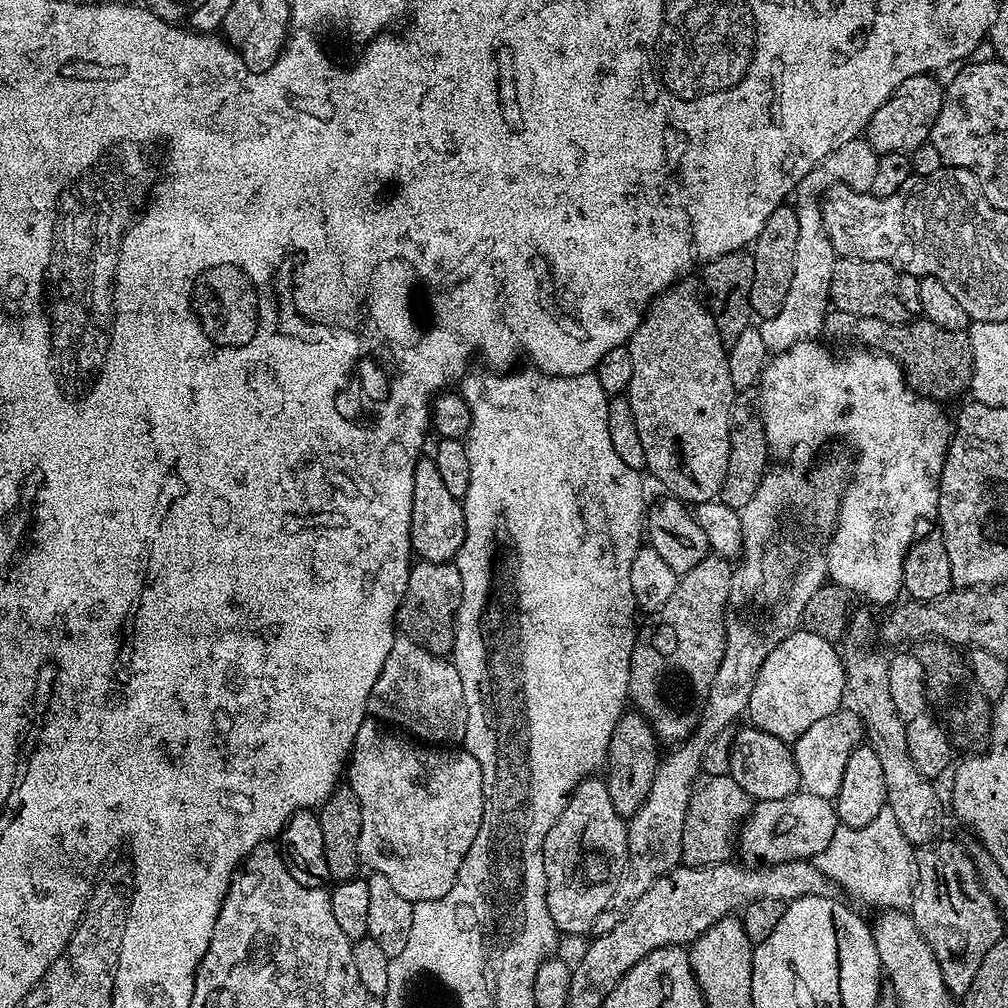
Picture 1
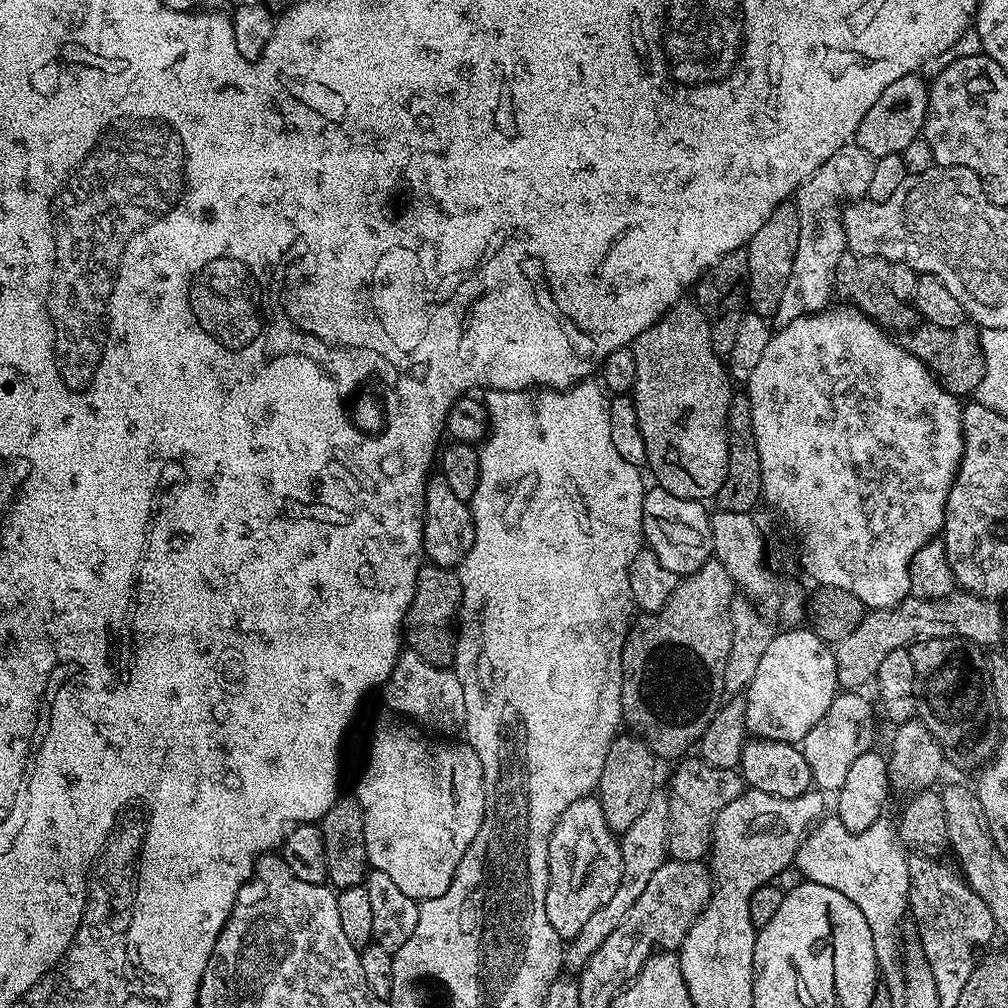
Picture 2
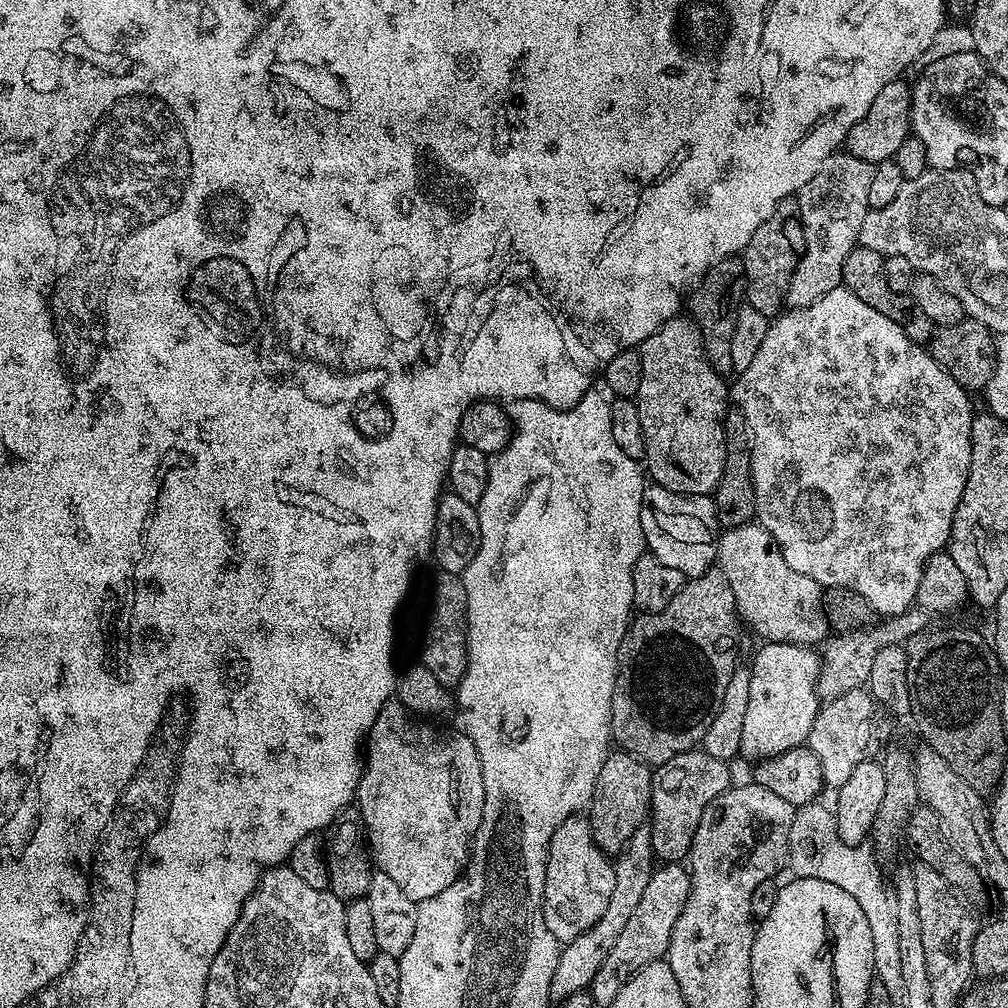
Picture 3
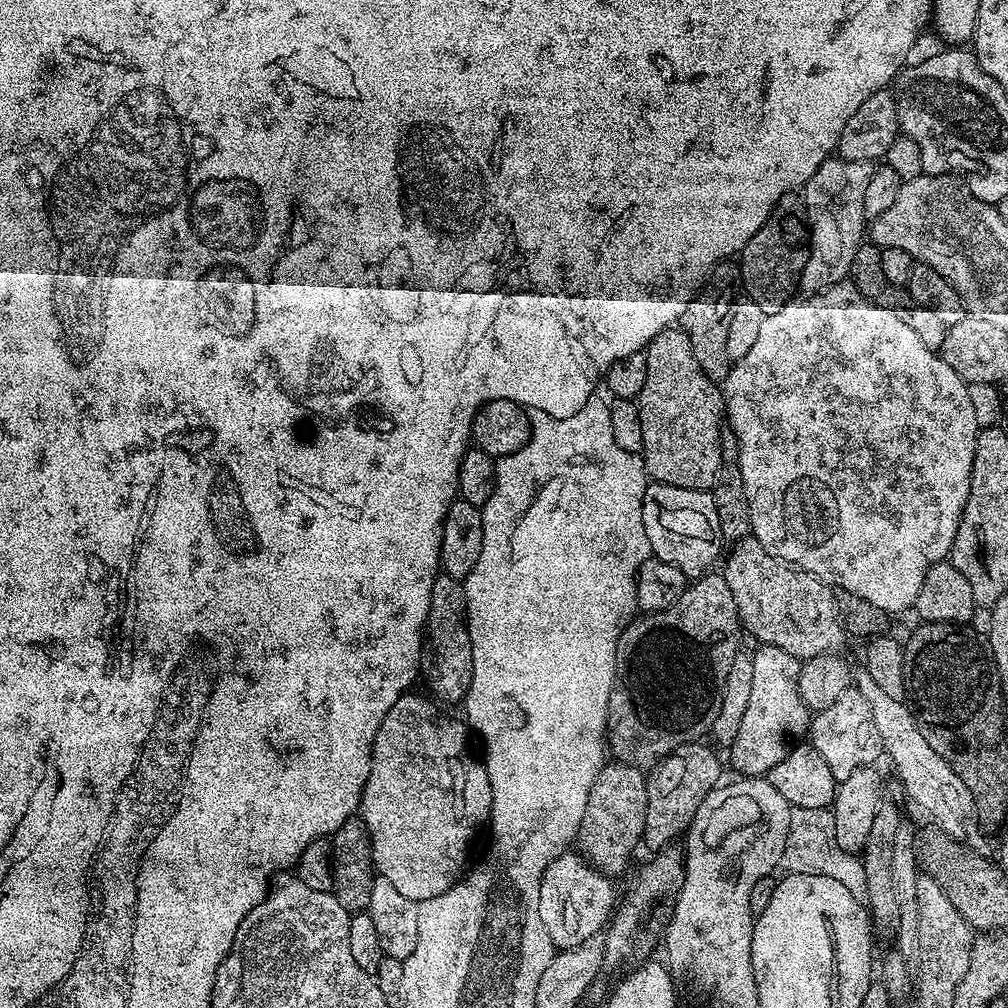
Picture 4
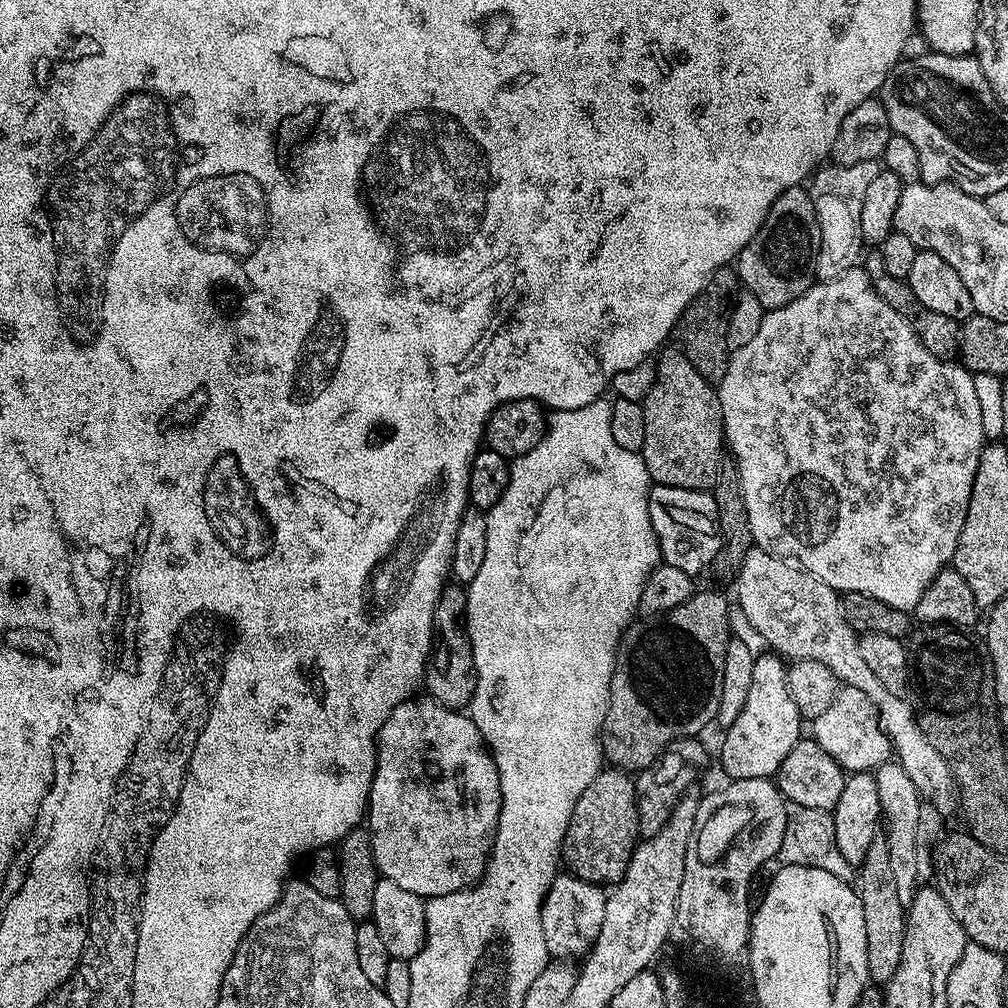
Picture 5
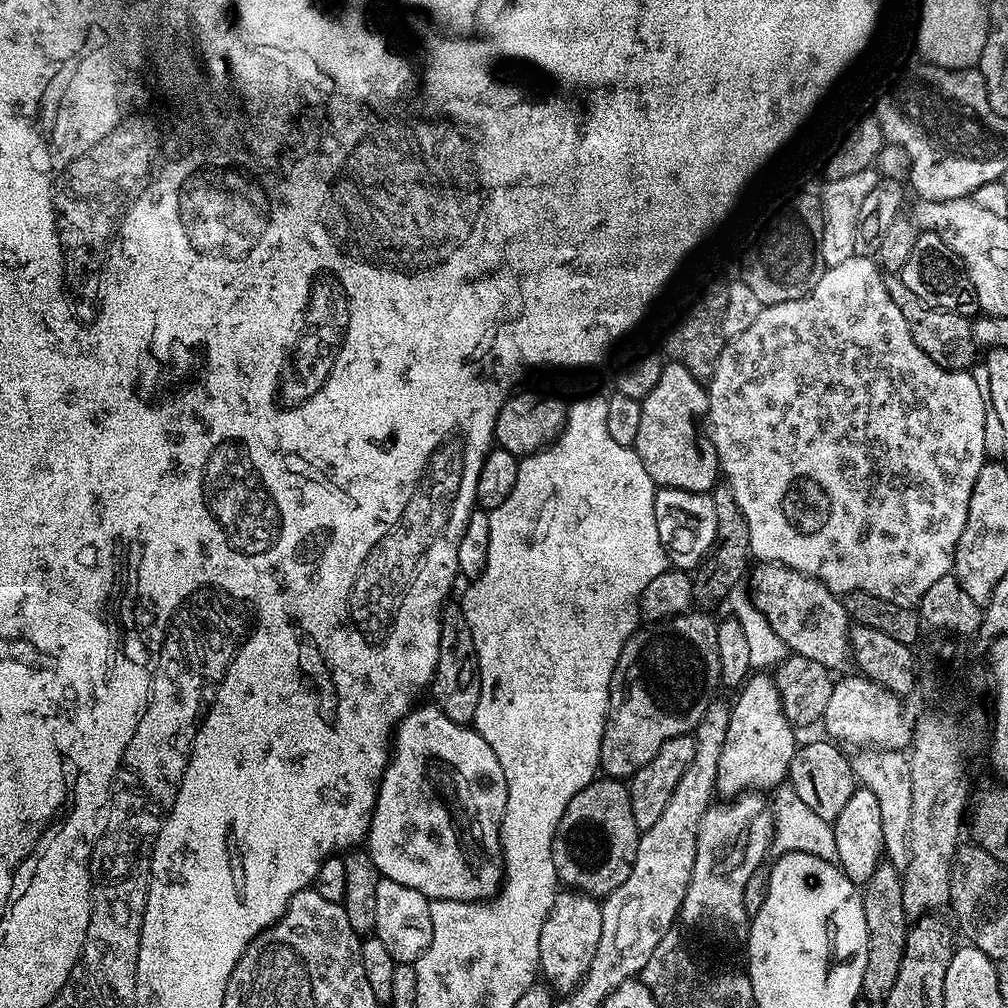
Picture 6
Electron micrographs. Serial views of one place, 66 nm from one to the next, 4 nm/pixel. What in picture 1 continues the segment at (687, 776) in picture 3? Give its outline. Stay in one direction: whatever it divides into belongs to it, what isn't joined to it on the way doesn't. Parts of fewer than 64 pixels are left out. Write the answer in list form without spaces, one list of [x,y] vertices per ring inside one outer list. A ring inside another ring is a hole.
[[[732,775],[707,776],[693,787],[682,830],[680,859],[690,867],[709,867],[731,861],[734,856],[734,837],[745,816],[752,810],[751,796],[734,782]]]

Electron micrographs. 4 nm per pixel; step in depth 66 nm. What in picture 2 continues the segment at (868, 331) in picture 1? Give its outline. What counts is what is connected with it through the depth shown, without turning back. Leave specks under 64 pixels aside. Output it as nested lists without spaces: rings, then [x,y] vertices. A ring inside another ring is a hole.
[[[927,322],[921,323],[913,328],[907,337],[906,347],[908,351],[914,353],[932,371],[932,375],[943,384],[947,392],[954,394],[958,398],[964,398],[967,392],[968,395],[975,393],[977,386],[982,382],[984,355],[980,345],[980,332],[971,323],[965,322],[959,324],[956,328],[943,328]]]

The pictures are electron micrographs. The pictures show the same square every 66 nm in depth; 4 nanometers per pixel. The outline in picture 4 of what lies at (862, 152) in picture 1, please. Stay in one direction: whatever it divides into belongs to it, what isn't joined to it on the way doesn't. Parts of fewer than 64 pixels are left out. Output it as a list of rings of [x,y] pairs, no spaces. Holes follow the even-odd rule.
[[[829,158],[824,160],[822,166],[818,166],[818,170],[814,170],[811,178],[804,183],[802,199],[810,233],[810,251],[806,266],[800,275],[799,287],[805,293],[815,294],[822,292],[830,286],[849,279],[854,254],[858,254],[860,245],[865,243],[866,240],[864,207],[866,206],[866,185],[870,183],[872,169],[873,165],[866,160],[854,162],[853,160]]]

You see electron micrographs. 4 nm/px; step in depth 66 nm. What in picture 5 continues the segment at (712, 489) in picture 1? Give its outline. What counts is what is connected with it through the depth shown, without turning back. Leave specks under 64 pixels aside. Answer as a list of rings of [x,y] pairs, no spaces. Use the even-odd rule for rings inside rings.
[[[679,347],[667,348],[655,357],[654,386],[642,402],[646,414],[644,465],[655,483],[708,490],[716,482],[726,448],[720,397],[713,381],[702,378]]]

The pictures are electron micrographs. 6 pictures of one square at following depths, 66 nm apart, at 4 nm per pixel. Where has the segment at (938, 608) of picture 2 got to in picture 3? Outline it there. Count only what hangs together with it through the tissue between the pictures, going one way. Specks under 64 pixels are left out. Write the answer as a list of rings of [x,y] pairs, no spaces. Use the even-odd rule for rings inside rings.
[[[913,606],[902,614],[881,619],[880,625],[877,623],[875,626],[833,635],[823,645],[820,657],[816,692],[820,695],[821,701],[827,702],[834,698],[842,698],[842,694],[846,694],[850,690],[864,688],[870,678],[870,666],[874,663],[878,650],[882,650],[882,646],[891,644],[903,645],[910,638],[917,636],[919,632],[925,631],[930,624],[928,620],[930,620],[929,613],[919,606]]]

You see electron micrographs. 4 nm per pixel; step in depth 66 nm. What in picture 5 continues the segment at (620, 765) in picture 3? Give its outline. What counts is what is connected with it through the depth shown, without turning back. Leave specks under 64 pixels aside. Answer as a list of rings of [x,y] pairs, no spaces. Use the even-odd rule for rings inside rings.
[[[611,766],[605,767],[582,790],[582,798],[570,814],[570,826],[564,835],[562,860],[571,875],[591,884],[615,886],[626,874],[630,858],[641,839],[636,801],[636,781],[629,773]]]

